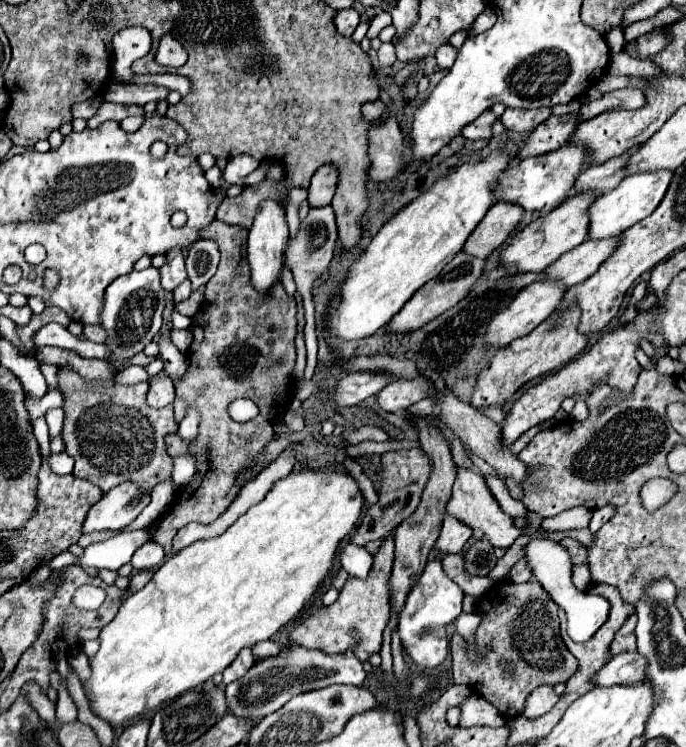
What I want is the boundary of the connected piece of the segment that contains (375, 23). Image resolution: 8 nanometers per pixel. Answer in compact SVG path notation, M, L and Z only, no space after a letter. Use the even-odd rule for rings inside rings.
M382 12L375 16L370 23L369 29L367 31L367 37L373 39L379 35L381 30L392 24L392 17L388 12Z

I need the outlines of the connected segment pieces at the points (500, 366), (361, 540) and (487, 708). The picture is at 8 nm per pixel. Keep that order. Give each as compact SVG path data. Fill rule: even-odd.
M573 308L559 318L557 326L553 326L551 318L547 318L531 334L517 338L515 342L511 342L511 346L507 346L503 350L497 350L493 354L493 358L487 362L487 366L477 376L477 384L473 388L471 404L475 408L487 408L493 404L503 404L503 402L511 400L513 394L525 382L569 364L587 346L587 338L583 338L583 334L579 334L577 324L579 324L579 310Z
M411 448L411 450L391 450L381 454L379 466L377 466L377 476L379 476L379 500L375 506L369 506L365 516L361 518L359 526L351 532L351 542L357 546L363 546L371 540L381 540L387 534L391 534L405 518L411 516L411 512L415 512L419 500L421 500L421 492L427 484L427 476L431 474L431 462L429 458L423 454L421 448Z
M471 694L461 706L461 716L459 716L459 726L471 728L471 726L491 726L499 728L505 726L505 718L491 706L483 696Z

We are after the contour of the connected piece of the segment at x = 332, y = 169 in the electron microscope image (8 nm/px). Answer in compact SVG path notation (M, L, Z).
M327 164L327 166L319 168L311 178L309 204L313 208L331 204L331 198L333 198L335 188L337 188L337 180L339 180L339 170L335 164Z

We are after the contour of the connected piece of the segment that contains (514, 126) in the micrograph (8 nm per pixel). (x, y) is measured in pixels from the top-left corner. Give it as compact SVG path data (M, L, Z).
M507 108L501 116L501 122L507 130L513 132L531 132L541 122L549 118L549 108L537 108L537 110L519 110L519 108Z

